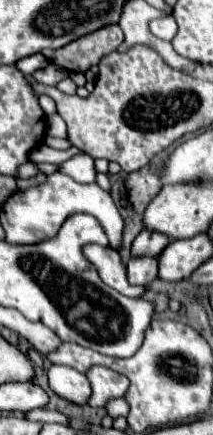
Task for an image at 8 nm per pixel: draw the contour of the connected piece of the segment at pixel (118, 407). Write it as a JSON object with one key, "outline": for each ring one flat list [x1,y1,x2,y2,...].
{"outline":[[112,399,108,405,106,405,106,409,108,409,108,415,112,417,112,419,118,419,118,417,128,417,128,403,124,401,124,399]]}

